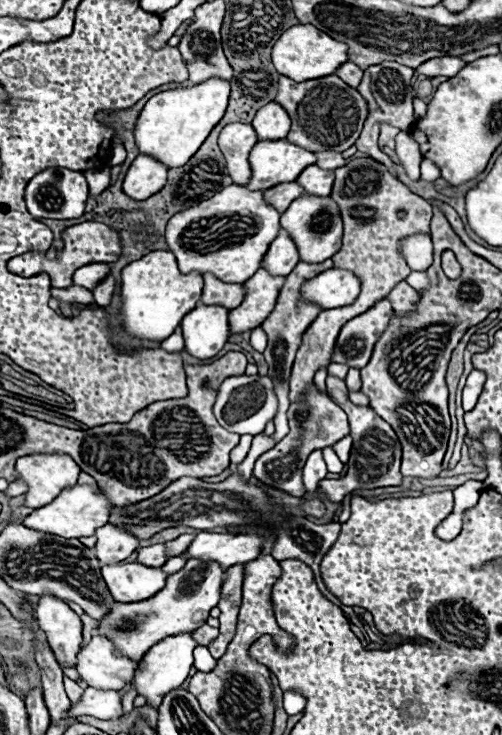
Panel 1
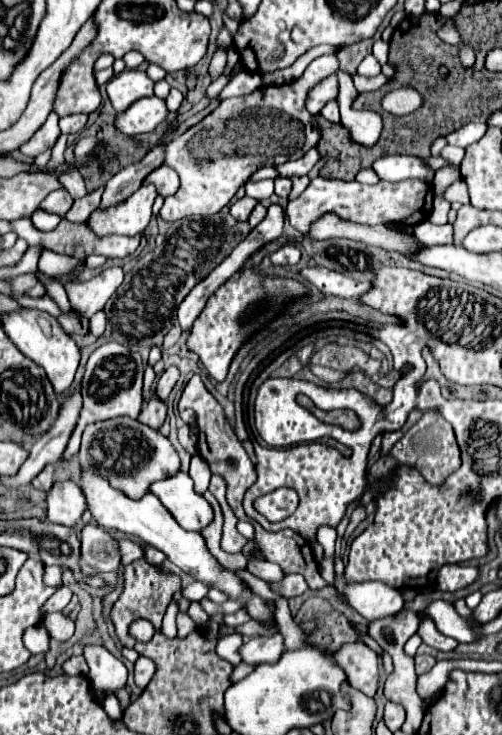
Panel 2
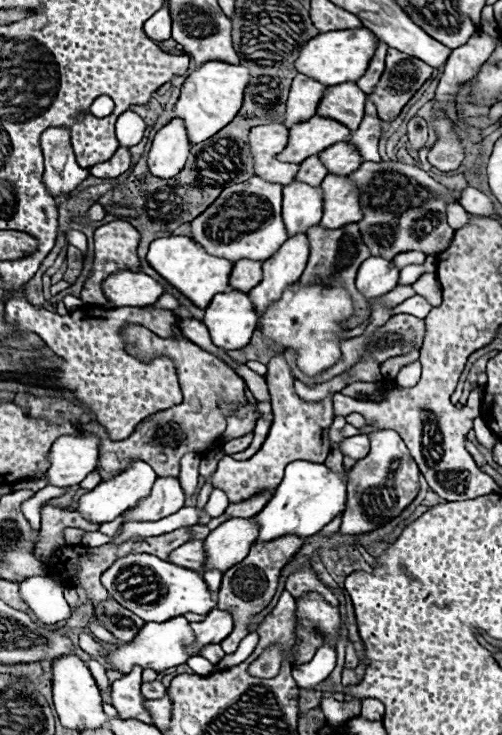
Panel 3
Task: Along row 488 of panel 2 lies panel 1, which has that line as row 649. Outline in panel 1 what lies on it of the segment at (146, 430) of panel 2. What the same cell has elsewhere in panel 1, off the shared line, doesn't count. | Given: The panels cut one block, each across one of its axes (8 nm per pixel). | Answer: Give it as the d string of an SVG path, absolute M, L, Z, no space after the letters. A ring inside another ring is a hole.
M190 558L180 572L172 574L166 580L166 586L156 594L156 604L152 604L152 598L132 604L116 602L94 634L110 638L120 654L138 662L162 638L182 632L194 632L202 624L206 624L210 610L218 606L222 578L224 570L216 562L202 562L200 558Z

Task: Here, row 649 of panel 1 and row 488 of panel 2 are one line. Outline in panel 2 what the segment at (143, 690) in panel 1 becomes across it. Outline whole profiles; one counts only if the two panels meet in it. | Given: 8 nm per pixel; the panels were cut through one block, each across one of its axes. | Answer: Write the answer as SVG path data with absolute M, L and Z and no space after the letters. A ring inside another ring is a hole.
M178 472L174 478L166 478L152 486L162 504L186 530L200 532L212 522L212 506L194 490L194 482L186 472Z

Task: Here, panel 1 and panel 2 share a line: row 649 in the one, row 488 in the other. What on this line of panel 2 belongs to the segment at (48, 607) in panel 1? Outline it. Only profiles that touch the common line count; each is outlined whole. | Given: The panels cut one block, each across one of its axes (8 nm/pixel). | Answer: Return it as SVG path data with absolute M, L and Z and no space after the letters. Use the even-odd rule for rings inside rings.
M56 480L46 496L46 516L54 524L74 526L86 506L80 486L72 480Z

